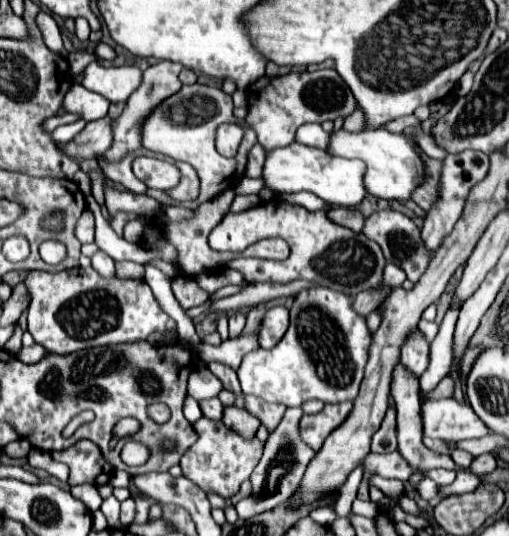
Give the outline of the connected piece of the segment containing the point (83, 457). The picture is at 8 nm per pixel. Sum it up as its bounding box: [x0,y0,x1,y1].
[51,440,113,486]

